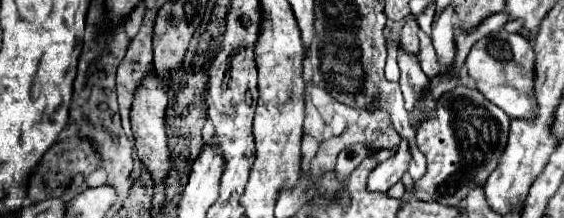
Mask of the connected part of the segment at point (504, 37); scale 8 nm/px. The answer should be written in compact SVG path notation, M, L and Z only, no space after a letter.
M506 30L488 34L486 38L478 40L468 58L466 68L470 78L474 78L476 88L498 108L502 108L510 118L518 120L532 120L536 114L536 92L532 92L532 68L536 56L532 52L532 44L522 38L520 34L510 34Z

